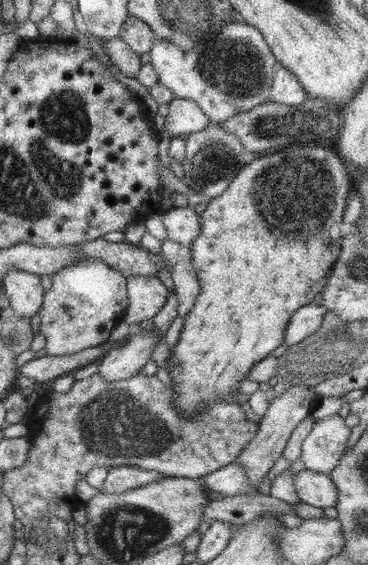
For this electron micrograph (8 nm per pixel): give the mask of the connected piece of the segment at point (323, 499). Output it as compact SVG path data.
M305 468L295 474L294 484L301 502L320 509L336 507L338 490L329 474Z

